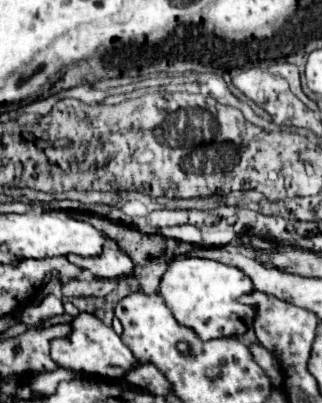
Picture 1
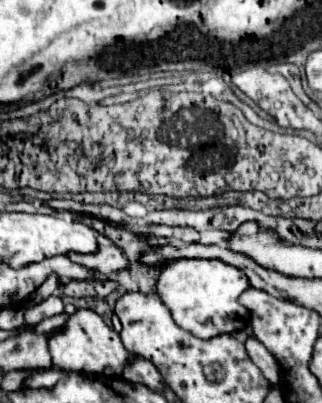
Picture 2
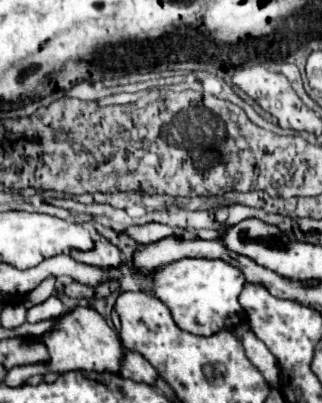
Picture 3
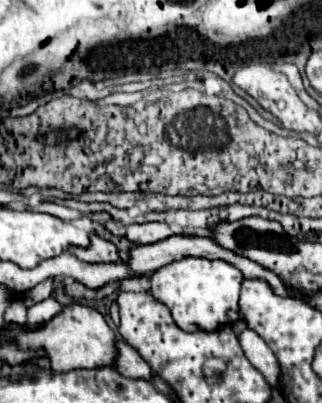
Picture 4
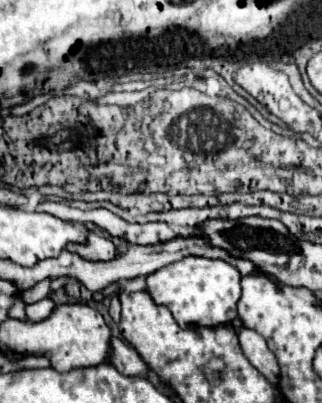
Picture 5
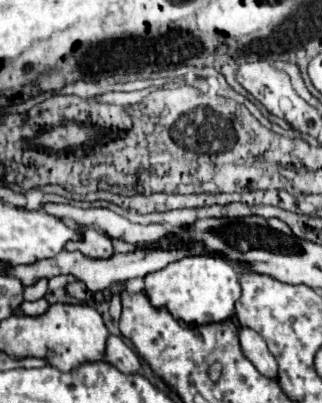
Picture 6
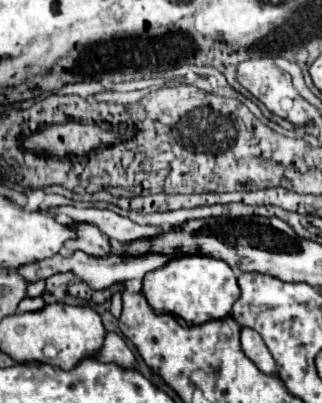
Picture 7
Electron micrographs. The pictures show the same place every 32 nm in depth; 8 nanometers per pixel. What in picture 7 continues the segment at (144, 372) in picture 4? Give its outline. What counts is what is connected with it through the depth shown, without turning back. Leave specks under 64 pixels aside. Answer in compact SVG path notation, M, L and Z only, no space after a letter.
M108 332L106 340L104 340L104 348L98 354L100 362L112 362L112 364L120 364L120 368L136 368L136 358L132 354L132 350L124 344L124 340L118 334Z

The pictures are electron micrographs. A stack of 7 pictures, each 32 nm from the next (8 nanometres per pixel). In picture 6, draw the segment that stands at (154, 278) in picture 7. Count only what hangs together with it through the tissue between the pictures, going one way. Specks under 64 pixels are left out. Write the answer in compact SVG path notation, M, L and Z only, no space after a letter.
M186 256L166 268L152 272L144 278L150 302L156 308L168 308L180 326L204 326L218 324L234 318L234 304L240 298L240 274L224 258L212 256Z

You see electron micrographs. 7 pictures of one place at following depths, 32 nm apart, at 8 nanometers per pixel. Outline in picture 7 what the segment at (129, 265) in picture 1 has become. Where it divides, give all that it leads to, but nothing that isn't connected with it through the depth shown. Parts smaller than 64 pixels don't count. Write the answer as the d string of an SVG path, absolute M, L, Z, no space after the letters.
M76 224L76 238L68 240L64 246L68 250L82 250L90 256L110 256L110 240L92 224Z

